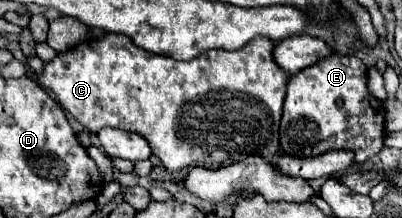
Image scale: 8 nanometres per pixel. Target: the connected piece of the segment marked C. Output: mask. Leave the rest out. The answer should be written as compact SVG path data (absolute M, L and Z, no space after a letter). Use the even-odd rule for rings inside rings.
M104 33L66 53L58 53L44 65L42 75L34 73L34 79L50 89L56 101L86 127L86 131L76 135L84 147L92 145L92 133L98 133L102 127L116 127L142 135L168 171L180 171L192 165L214 167L220 163L238 163L248 155L272 159L280 151L278 127L288 73L280 71L274 63L272 49L274 43L268 37L254 37L236 51L208 49L192 61L176 61L136 47L126 35Z

